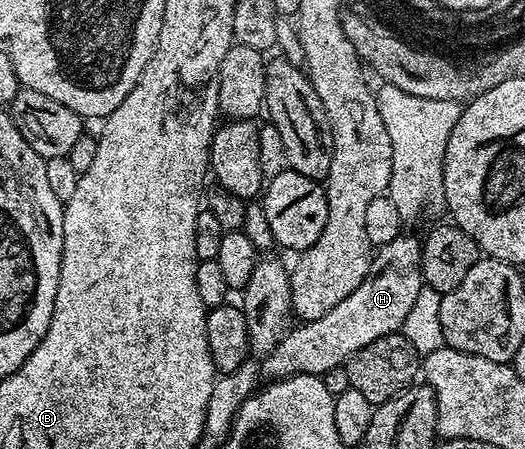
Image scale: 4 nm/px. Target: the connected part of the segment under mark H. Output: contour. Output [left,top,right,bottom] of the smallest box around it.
[261,233,423,381]

